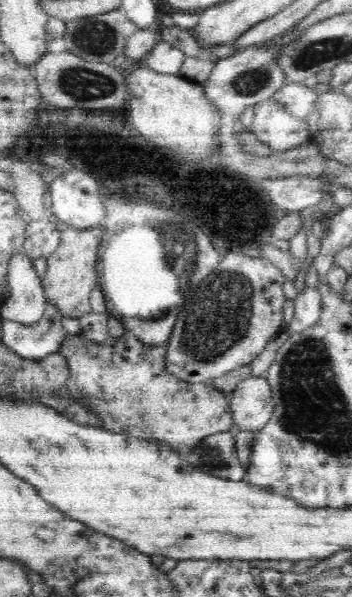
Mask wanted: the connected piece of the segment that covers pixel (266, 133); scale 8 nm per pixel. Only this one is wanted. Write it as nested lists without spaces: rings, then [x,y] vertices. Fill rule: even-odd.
[[[274,99],[259,102],[254,113],[256,139],[268,144],[273,150],[288,151],[311,141],[307,121],[298,119],[286,112]]]

